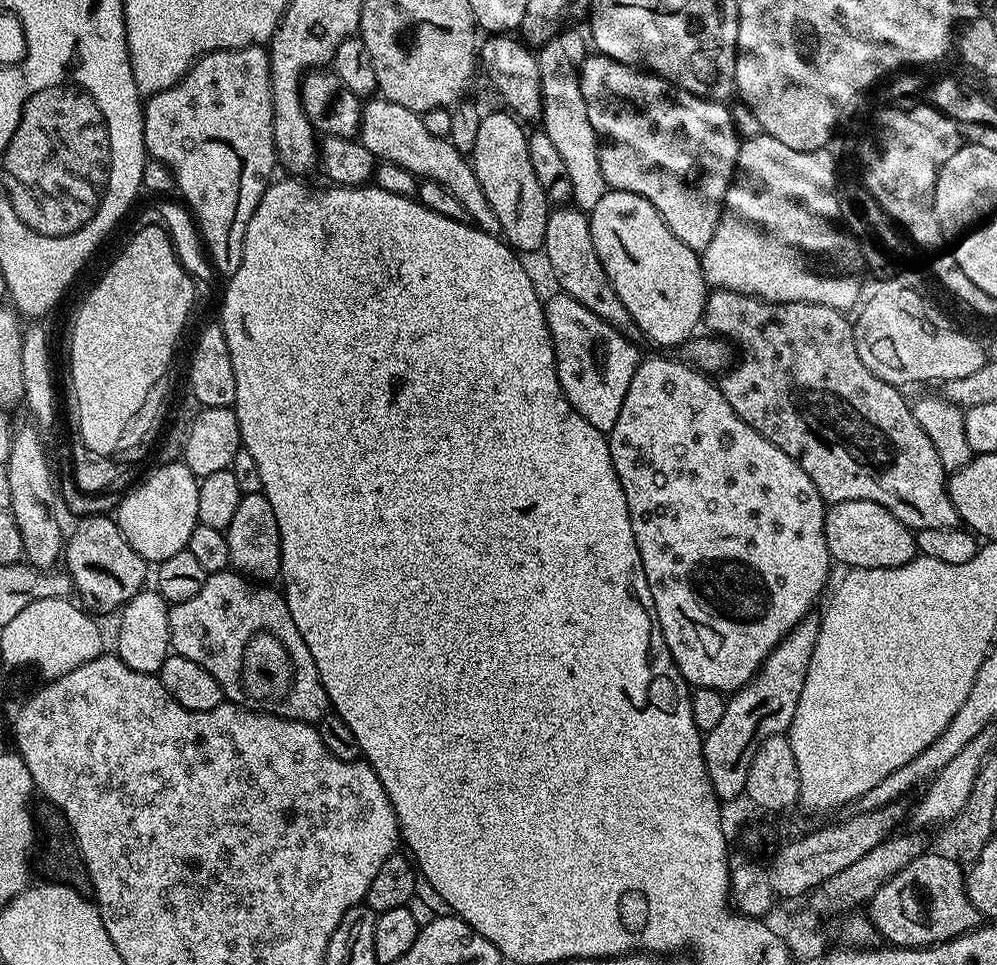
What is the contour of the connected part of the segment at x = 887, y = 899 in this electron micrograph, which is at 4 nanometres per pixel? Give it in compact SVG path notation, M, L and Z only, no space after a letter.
M932 850L925 851L924 855L914 858L910 866L898 870L898 874L887 880L867 902L866 915L872 921L873 929L879 935L881 932L888 939L885 941L889 945L897 948L930 948L933 944L963 936L981 923L980 911L972 905L968 897L965 869L951 855L948 856L939 856Z

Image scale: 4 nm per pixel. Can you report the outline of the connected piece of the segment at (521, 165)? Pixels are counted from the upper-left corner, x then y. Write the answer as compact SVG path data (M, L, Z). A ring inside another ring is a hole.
M507 110L484 114L481 118L481 126L474 133L472 139L472 153L470 163L478 182L482 182L482 194L486 194L486 202L490 210L500 223L499 235L503 237L509 248L517 253L538 251L544 247L546 238L546 226L550 213L550 203L542 186L538 184L538 177L530 166L530 155L527 150L529 133L524 130L525 125L513 113Z

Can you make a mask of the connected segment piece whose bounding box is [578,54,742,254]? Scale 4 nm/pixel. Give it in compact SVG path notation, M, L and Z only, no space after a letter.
M591 54L579 65L580 85L582 86L582 98L586 98L586 114L590 114L590 126L594 126L596 138L599 141L598 162L600 163L600 179L609 189L617 192L629 192L638 194L662 214L666 226L686 246L690 246L699 254L704 251L704 247L714 238L714 230L720 221L720 214L724 210L724 199L728 193L728 188L732 184L732 178L736 174L736 159L740 153L742 143L741 137L736 137L736 124L732 121L730 113L724 109L725 105L719 100L703 100L701 96L690 94L684 88L678 88L674 84L669 84L663 76L657 76L647 70L631 64L623 64L617 60L611 60L608 56Z

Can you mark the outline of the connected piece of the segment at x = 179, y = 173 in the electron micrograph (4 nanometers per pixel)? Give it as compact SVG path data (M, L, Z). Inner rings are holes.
M251 44L245 48L223 48L217 52L207 52L201 56L192 69L184 75L174 86L170 86L161 92L151 93L143 101L144 109L144 151L153 160L161 160L171 171L174 177L175 187L180 188L184 195L183 203L190 209L192 216L198 225L199 234L202 237L203 247L210 257L211 265L217 273L224 278L230 278L242 266L242 254L244 253L244 239L246 238L246 226L250 226L250 218L262 198L266 182L273 179L272 171L278 168L276 143L274 142L274 106L272 105L272 71L268 61L268 48L259 44Z

